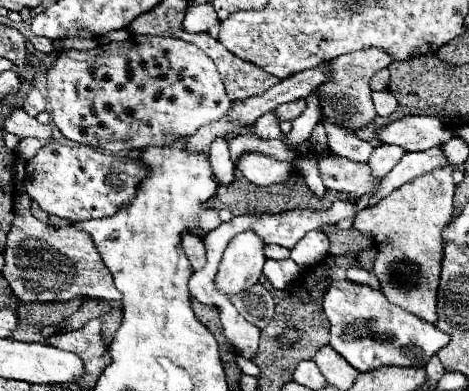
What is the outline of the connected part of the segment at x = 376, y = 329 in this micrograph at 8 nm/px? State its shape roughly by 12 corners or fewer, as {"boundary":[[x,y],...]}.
{"boundary":[[337,281],[331,345],[357,371],[425,367],[449,335]]}

